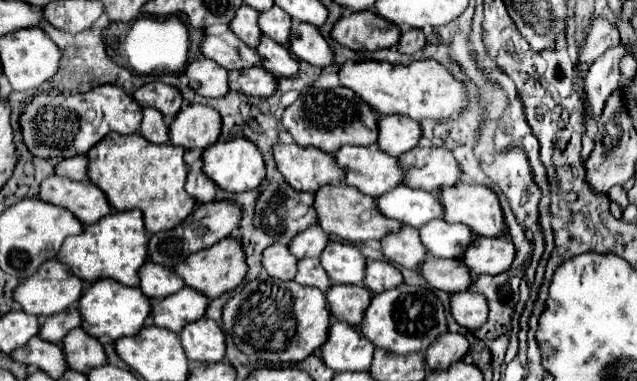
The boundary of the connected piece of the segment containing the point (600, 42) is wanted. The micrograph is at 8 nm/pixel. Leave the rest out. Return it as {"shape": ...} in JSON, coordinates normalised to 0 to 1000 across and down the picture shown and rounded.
{"shape":[[[937,42],[925,79],[925,94],[922,94],[909,163],[915,163],[918,173],[931,168],[934,152],[940,152],[956,121],[965,121],[969,110],[972,110],[972,79],[969,79],[965,58],[959,58],[950,42]]]}

